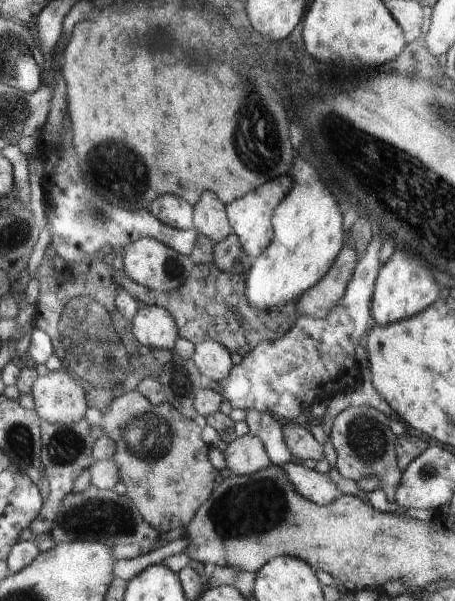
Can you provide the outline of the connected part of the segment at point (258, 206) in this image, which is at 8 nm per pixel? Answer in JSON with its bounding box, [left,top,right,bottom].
[226,175,294,259]

